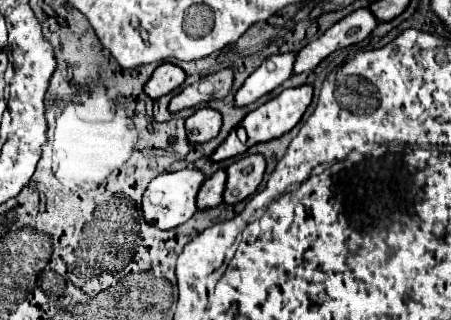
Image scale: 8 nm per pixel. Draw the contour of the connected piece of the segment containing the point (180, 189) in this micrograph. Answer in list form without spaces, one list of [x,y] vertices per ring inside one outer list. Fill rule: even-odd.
[[[180,169],[174,173],[162,173],[156,179],[150,181],[142,195],[142,215],[144,221],[150,225],[156,225],[162,231],[174,229],[182,223],[186,223],[196,213],[196,195],[200,185],[204,183],[204,175],[196,169]]]

